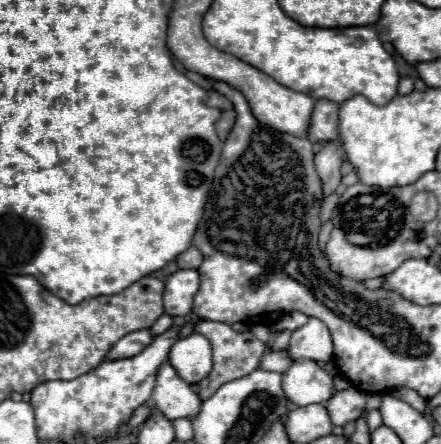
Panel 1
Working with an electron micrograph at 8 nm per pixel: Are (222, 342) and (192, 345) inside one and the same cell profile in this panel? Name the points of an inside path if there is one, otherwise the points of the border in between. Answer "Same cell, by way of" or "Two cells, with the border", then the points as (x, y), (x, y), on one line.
Two cells, with the border (195, 331), (203, 334), (212, 346), (213, 369), (199, 383)

